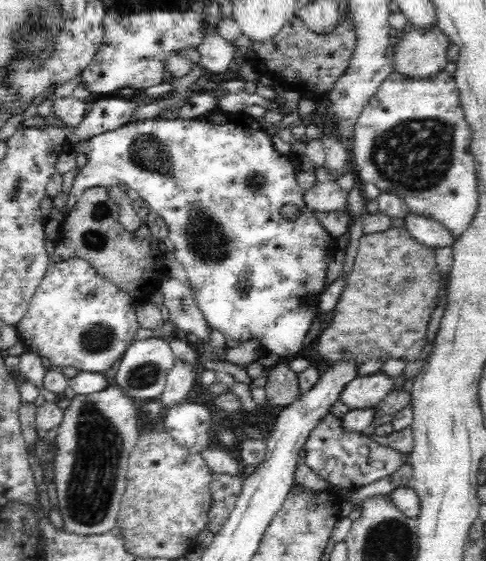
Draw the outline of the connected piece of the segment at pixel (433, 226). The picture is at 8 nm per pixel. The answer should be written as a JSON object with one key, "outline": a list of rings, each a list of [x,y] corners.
{"outline":[[[409,213],[405,217],[405,228],[409,236],[430,248],[453,247],[454,237],[444,227],[432,218],[420,217],[419,214]]]}

